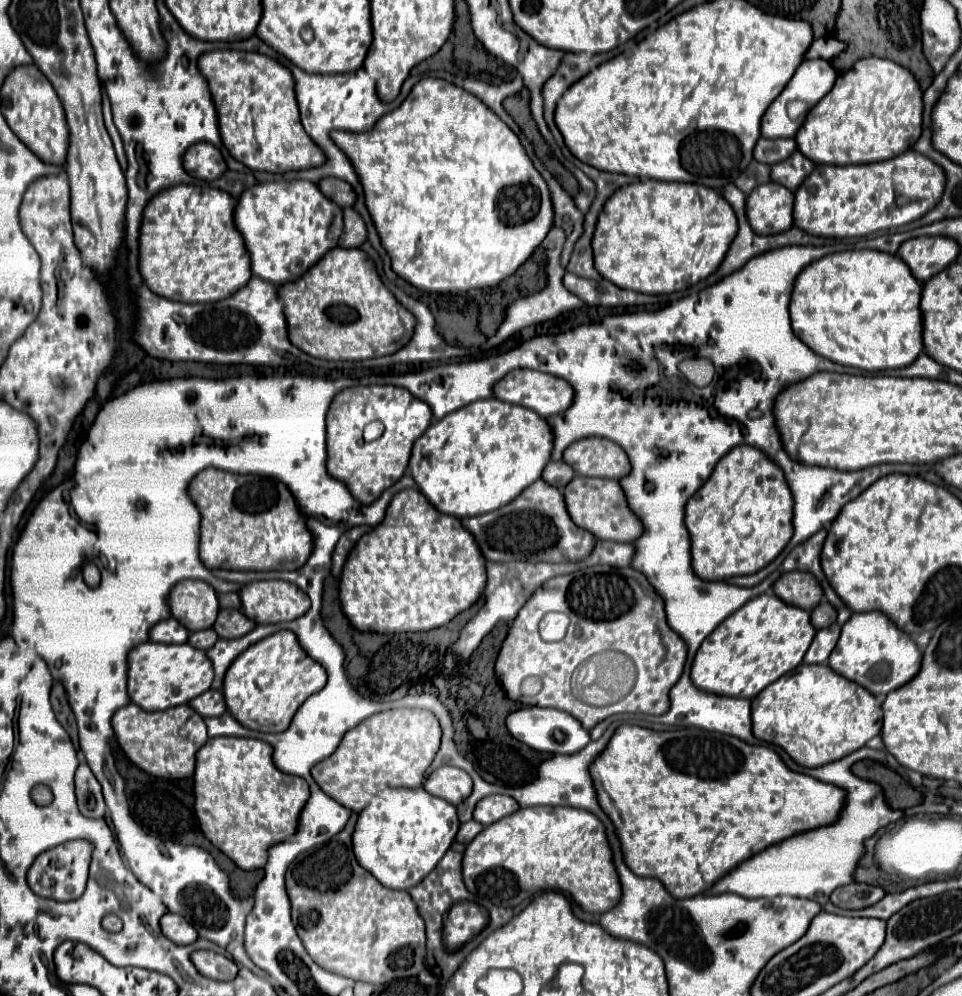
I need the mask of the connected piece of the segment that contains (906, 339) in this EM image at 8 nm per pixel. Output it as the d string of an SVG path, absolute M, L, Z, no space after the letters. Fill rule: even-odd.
M873 249L831 253L809 263L797 275L789 303L791 327L801 341L805 335L805 345L809 349L839 365L849 365L865 371L899 369L911 365L923 351L919 295L921 285L897 255Z

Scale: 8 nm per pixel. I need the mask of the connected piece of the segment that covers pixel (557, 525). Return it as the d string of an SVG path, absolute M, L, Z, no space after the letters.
M543 479L531 483L523 491L523 495L519 495L511 503L487 515L461 519L461 523L475 537L487 561L581 561L591 553L595 545L593 535L587 535L587 531L579 531L579 527L571 523L571 517L563 507L563 493L543 483Z

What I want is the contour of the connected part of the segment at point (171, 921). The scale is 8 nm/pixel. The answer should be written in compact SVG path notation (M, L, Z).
M175 913L163 915L159 919L159 927L167 939L171 939L173 943L179 943L179 945L187 945L197 939L197 931L183 917L179 917Z

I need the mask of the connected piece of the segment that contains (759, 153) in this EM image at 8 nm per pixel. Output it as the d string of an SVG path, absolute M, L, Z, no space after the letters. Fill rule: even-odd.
M761 137L753 149L753 157L759 163L779 163L787 159L795 151L795 141L793 139L765 139Z

